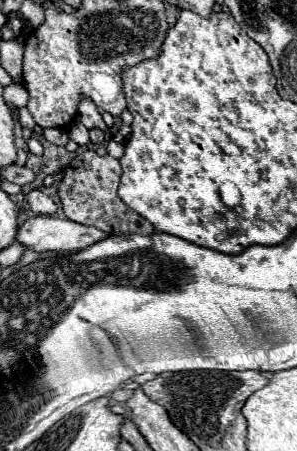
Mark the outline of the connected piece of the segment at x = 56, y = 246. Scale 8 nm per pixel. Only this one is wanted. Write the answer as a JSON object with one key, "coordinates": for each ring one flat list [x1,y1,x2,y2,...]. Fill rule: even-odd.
{"coordinates":[[37,215,19,227,17,241,33,251,77,253,101,239,109,237,93,225,81,225,71,219,57,219,53,215]]}

